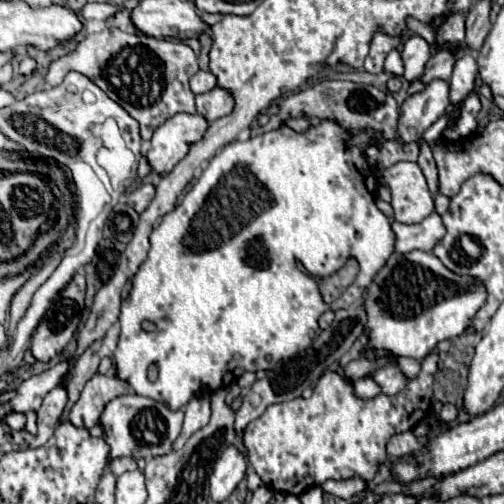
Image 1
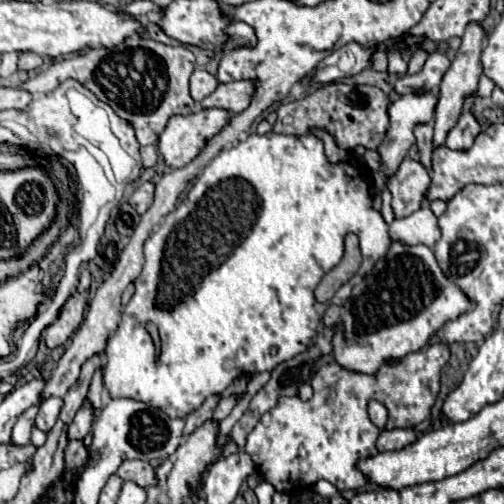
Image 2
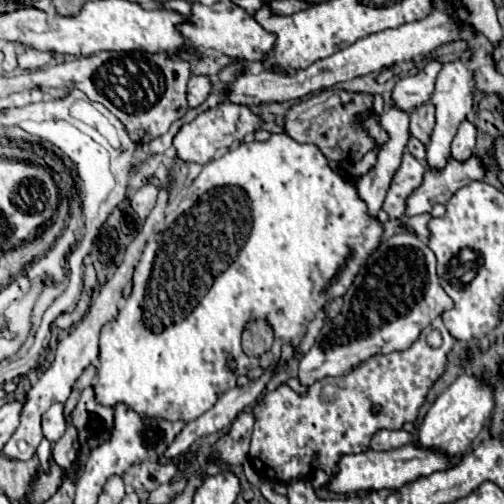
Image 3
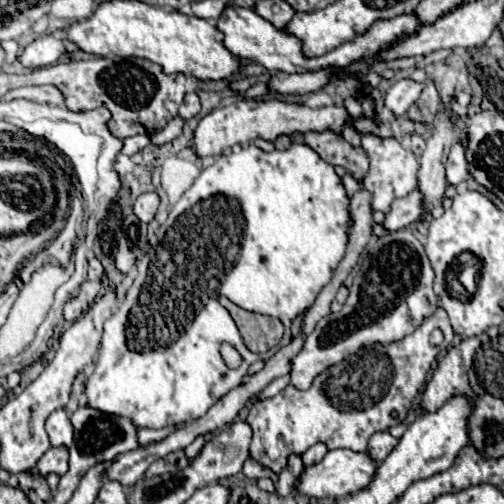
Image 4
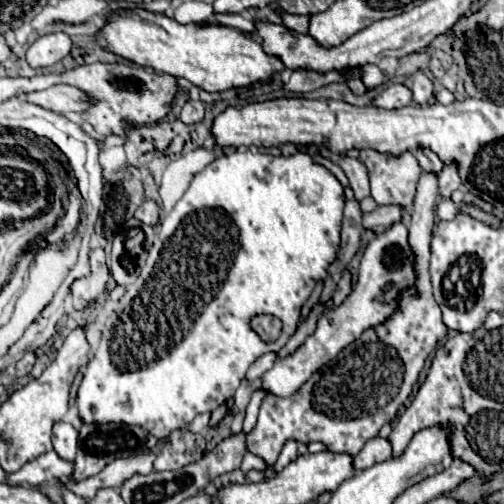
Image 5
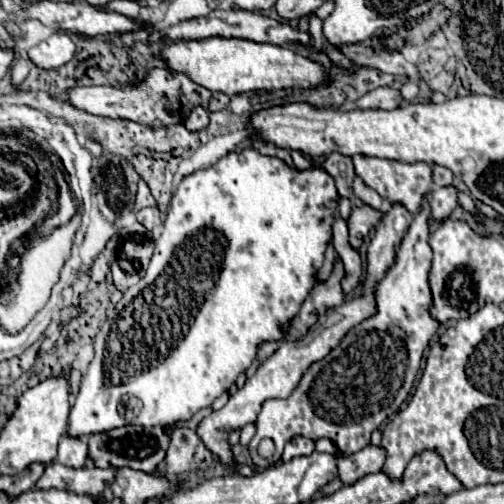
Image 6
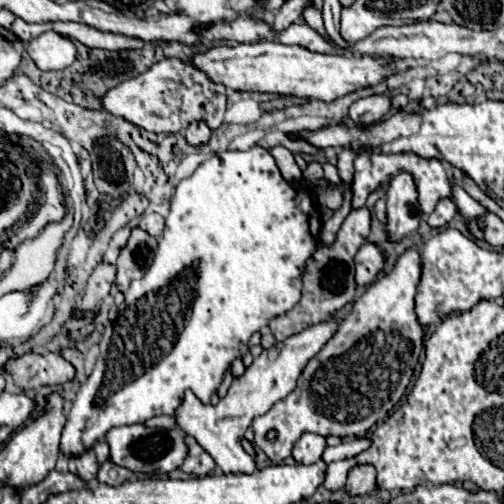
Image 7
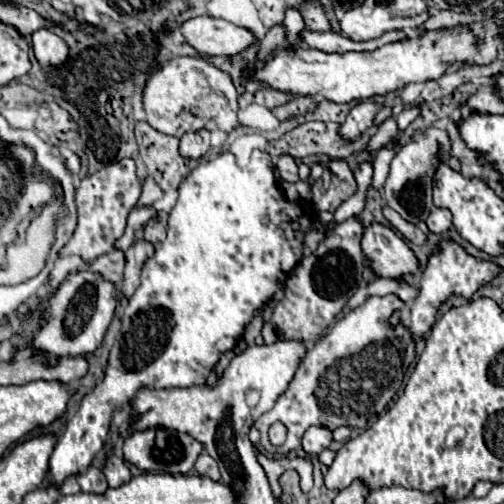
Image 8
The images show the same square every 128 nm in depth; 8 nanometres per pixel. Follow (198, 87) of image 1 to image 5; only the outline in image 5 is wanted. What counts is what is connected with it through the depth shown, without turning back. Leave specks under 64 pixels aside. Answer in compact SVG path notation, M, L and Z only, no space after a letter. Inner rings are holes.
M188 100L182 108L182 114L180 114L180 120L184 124L196 124L204 118L204 104L200 100Z

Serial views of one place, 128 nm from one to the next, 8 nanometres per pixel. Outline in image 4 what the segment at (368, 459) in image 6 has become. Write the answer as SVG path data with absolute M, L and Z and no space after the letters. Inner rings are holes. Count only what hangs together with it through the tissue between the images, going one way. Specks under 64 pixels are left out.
M378 432L368 442L368 454L370 454L370 458L374 462L380 462L380 460L384 460L392 452L392 448L396 444L398 444L398 440L392 438L388 432Z

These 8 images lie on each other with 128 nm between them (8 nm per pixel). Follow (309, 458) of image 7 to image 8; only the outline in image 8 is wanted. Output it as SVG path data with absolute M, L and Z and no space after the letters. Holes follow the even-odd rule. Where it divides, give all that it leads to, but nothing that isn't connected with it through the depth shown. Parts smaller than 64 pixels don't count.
M310 426L302 438L306 454L320 454L324 448L330 446L330 442L332 442L332 432L324 426Z

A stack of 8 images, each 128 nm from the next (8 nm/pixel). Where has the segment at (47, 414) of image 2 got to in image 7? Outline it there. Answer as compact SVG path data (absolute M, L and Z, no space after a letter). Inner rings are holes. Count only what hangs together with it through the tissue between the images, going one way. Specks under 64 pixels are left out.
M88 450L88 452L84 452L82 456L76 456L76 458L68 458L68 468L70 468L72 474L76 474L86 484L94 482L96 476L98 476L98 462L96 462L94 450Z

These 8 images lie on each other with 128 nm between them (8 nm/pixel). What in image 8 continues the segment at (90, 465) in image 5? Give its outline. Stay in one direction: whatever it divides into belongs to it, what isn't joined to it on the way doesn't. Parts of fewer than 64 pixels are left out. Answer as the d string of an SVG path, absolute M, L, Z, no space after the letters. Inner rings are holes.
M168 428L134 432L128 438L124 438L124 458L128 462L132 462L134 466L138 466L142 470L152 470L152 472L188 474L194 470L196 458L202 454L202 450L204 450L204 444L194 440L190 434L180 434L180 432L168 430Z

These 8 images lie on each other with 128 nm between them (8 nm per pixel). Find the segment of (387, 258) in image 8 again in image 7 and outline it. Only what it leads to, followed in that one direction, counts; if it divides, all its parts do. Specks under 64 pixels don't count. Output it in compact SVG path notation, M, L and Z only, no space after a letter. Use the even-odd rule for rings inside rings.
M366 240L356 254L356 282L360 286L372 284L382 272L384 262L386 262L384 250L378 244Z

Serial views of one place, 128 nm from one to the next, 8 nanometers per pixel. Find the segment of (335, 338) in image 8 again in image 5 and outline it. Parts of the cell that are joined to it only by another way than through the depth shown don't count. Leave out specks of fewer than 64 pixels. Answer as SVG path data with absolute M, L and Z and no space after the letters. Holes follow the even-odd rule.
M424 172L418 182L408 228L408 244L414 254L416 282L398 292L396 300L400 306L394 310L394 314L382 324L364 330L358 340L354 340L334 360L314 372L312 378L304 382L302 388L292 396L278 398L268 394L262 400L258 424L246 436L246 446L268 466L274 466L282 446L288 440L298 440L304 444L320 440L328 446L330 452L356 456L370 438L378 436L378 430L386 422L392 422L392 418L398 414L398 408L410 398L428 354L448 332L442 322L442 310L432 296L428 274L432 228L436 206L440 202L436 180L436 174Z

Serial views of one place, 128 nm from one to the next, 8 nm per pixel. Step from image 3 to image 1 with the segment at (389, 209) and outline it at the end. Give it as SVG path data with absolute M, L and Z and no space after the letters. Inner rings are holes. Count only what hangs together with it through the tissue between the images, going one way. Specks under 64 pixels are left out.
M398 162L380 172L380 180L392 192L394 220L414 224L434 212L434 200L416 162Z

